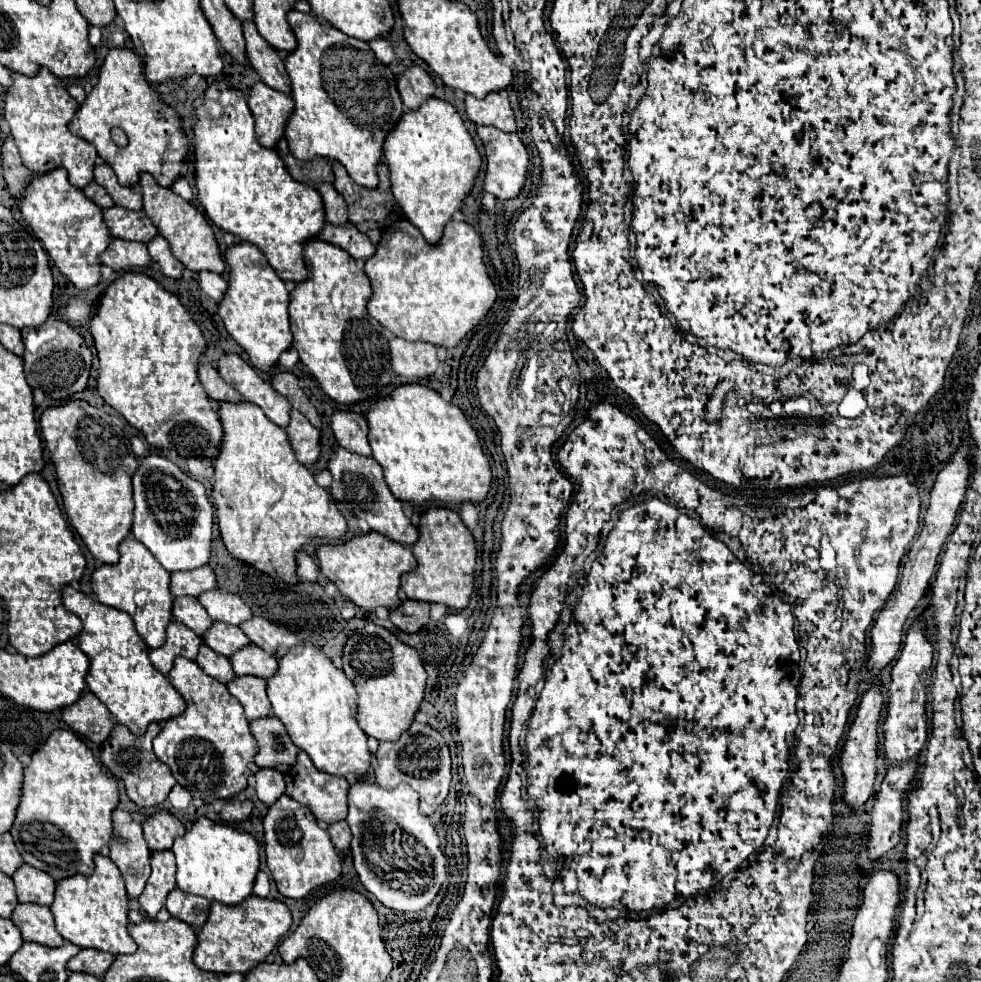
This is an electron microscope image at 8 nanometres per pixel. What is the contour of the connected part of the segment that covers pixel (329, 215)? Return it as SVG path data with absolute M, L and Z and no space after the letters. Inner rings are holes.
M318 184L316 190L322 194L324 200L324 208L326 208L326 220L330 224L346 224L348 222L348 208L346 208L346 200L334 190L332 184Z

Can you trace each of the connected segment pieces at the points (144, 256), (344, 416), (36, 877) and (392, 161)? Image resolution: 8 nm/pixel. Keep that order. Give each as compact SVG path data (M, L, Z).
M118 238L112 240L108 250L100 258L102 258L102 264L110 266L116 272L124 272L128 268L152 266L152 258L148 256L146 244L118 240Z
M334 412L332 414L332 430L336 442L348 452L360 456L372 456L368 444L368 422L358 412Z
M22 864L12 878L16 882L18 902L42 904L42 906L52 904L56 882L46 872L40 872L40 870L32 868L30 864Z
M438 98L426 100L416 112L404 114L388 134L384 142L384 160L390 168L392 194L404 214L422 232L428 244L440 244L444 224L462 208L482 168L482 156L462 116L448 102Z

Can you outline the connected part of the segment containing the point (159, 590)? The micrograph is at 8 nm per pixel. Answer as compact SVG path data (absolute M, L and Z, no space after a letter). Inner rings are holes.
M128 536L120 544L120 562L114 566L100 566L92 574L92 588L98 600L106 606L124 610L136 622L136 630L150 648L160 648L164 644L164 632L172 622L172 600L168 588L170 574L160 568L160 562L140 544L134 536Z

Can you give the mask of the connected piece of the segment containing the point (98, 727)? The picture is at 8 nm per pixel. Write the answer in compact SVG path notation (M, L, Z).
M84 692L76 704L64 708L62 718L76 734L94 744L104 744L114 726L112 714L92 692Z

